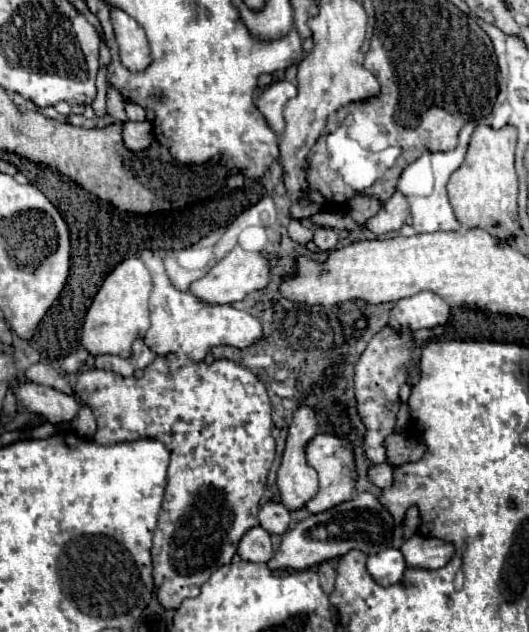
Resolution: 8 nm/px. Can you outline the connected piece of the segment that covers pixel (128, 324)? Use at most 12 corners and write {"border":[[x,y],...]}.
{"border":[[124,259],[98,289],[82,327],[96,355],[128,359],[150,329],[152,281]]}

